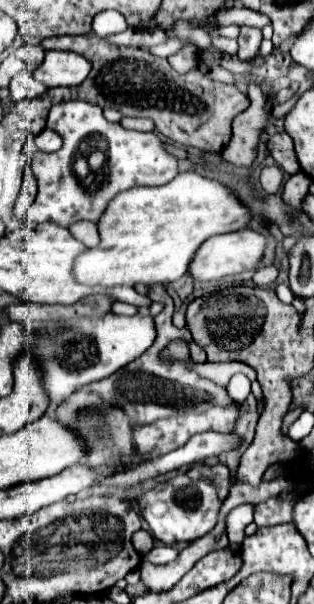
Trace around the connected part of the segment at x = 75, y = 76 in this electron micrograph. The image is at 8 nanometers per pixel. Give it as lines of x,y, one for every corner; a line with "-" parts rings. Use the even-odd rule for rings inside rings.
51,50
45,56
47,58
33,72
33,76
39,82
47,84
49,88
55,88
55,86
77,86
91,72
89,60
85,60
81,54

